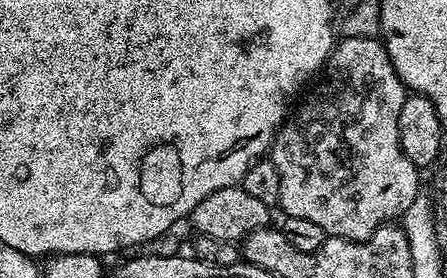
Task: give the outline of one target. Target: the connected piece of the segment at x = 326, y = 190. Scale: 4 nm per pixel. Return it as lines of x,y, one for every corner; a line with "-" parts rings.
343,37
332,49
327,59
325,72
322,74
323,85
319,86
315,93
315,101
305,102
296,112
290,114
280,126
279,132
275,134
274,143
269,150
269,159
274,162
279,175
279,202
282,212
290,217
301,217
317,223
330,237
344,237
350,241
367,241
378,228
402,218
407,208
420,196
419,173
420,170
401,151
401,143
397,131
397,119
401,115
401,103
409,95
409,90
403,81
395,73
393,63
387,54
379,37

